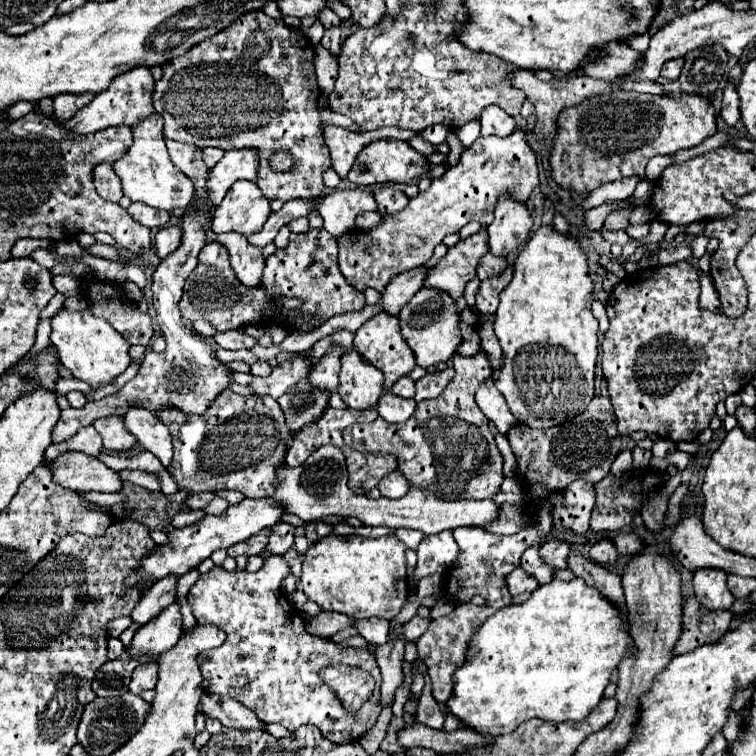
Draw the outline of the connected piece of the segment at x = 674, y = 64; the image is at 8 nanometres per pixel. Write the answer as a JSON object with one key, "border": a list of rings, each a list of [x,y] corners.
{"border":[[[677,58],[677,60],[669,60],[663,64],[663,70],[661,70],[661,76],[667,78],[667,80],[677,80],[679,78],[679,72],[683,68],[683,58]]]}

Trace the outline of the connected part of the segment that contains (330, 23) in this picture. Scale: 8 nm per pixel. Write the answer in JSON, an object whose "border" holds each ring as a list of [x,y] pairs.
{"border":[[[327,8],[327,10],[323,10],[321,14],[319,14],[319,20],[321,20],[321,24],[325,26],[325,28],[333,28],[333,26],[341,26],[341,18],[331,10],[331,8]]]}

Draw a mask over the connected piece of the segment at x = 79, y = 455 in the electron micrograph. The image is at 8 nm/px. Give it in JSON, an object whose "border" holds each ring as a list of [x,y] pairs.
{"border":[[[61,452],[49,462],[53,468],[53,480],[69,490],[95,490],[117,492],[121,488],[119,472],[107,468],[85,452]]]}

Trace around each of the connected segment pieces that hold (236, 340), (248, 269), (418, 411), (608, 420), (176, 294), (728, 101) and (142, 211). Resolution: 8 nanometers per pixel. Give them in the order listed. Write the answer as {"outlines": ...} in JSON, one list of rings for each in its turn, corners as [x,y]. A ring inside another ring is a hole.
{"outlines":[[[[238,330],[217,332],[217,344],[227,350],[251,349],[256,345],[257,339]]],[[[237,232],[221,234],[217,236],[217,242],[229,250],[231,268],[235,270],[235,276],[245,286],[259,286],[263,276],[263,266],[265,266],[263,248],[261,250],[253,248],[247,236],[237,236]]],[[[479,350],[473,356],[453,356],[453,368],[455,376],[447,384],[441,396],[435,400],[423,400],[417,404],[413,416],[401,424],[389,424],[381,418],[369,422],[369,424],[351,424],[343,432],[343,440],[351,450],[357,452],[385,452],[397,456],[399,462],[399,472],[409,480],[411,486],[415,488],[429,488],[435,496],[441,500],[483,500],[483,498],[493,498],[503,480],[503,456],[495,444],[495,438],[489,430],[489,420],[481,412],[481,408],[475,402],[475,392],[477,388],[491,376],[491,360],[485,356],[483,350]]],[[[593,398],[587,410],[575,420],[553,426],[549,430],[535,430],[525,424],[515,424],[507,432],[507,440],[517,456],[517,474],[525,486],[525,502],[523,504],[501,504],[499,518],[485,526],[493,534],[515,534],[525,528],[525,506],[533,506],[537,502],[547,500],[553,492],[567,488],[573,480],[587,480],[597,484],[609,474],[609,468],[617,454],[621,452],[621,436],[615,428],[615,416],[611,402],[607,398]]],[[[165,138],[165,142],[167,142],[167,150],[169,150],[173,164],[181,172],[185,172],[185,176],[189,176],[195,186],[195,196],[185,206],[183,216],[179,220],[179,228],[183,230],[183,240],[179,248],[157,266],[153,274],[153,284],[151,284],[157,324],[167,340],[167,348],[161,354],[147,352],[137,376],[131,382],[127,382],[117,394],[105,396],[101,400],[89,400],[83,408],[77,408],[77,410],[75,408],[61,410],[61,418],[57,426],[53,428],[53,442],[63,442],[75,436],[79,428],[93,424],[93,420],[97,418],[105,418],[109,414],[121,416],[125,414],[129,406],[143,406],[147,410],[157,410],[167,404],[173,404],[175,408],[183,412],[201,414],[213,402],[213,398],[231,384],[231,378],[229,378],[231,370],[215,358],[215,352],[211,350],[211,346],[207,344],[203,336],[199,336],[191,326],[181,322],[181,314],[179,314],[179,300],[183,294],[183,284],[199,262],[197,256],[207,242],[205,224],[211,222],[211,214],[213,214],[213,204],[209,204],[209,190],[207,190],[209,168],[205,168],[205,162],[201,160],[201,148],[193,148],[193,144],[181,144],[169,138]]],[[[729,80],[729,84],[723,90],[723,108],[721,108],[721,118],[729,124],[735,126],[741,120],[739,114],[739,96],[737,96],[737,88],[735,84]]],[[[131,204],[127,210],[139,224],[157,230],[169,220],[169,212],[161,212],[159,208],[149,208],[147,204]]]]}

